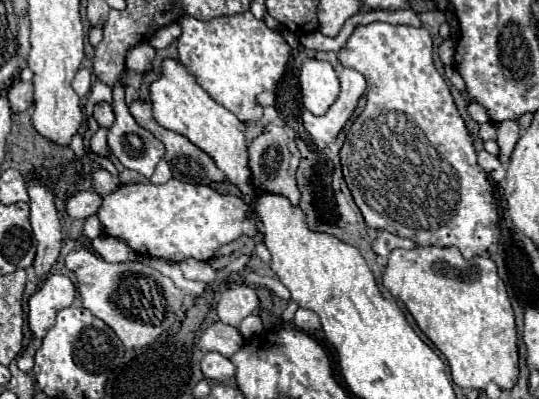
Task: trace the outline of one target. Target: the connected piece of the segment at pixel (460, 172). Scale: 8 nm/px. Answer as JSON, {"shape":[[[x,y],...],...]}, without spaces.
{"shape":[[[371,22],[371,24],[355,28],[355,32],[347,40],[345,48],[337,56],[339,56],[339,62],[345,68],[353,68],[353,70],[361,72],[367,78],[367,106],[365,106],[363,114],[353,122],[351,130],[347,132],[347,140],[341,148],[343,176],[347,180],[347,186],[351,188],[351,194],[353,194],[367,226],[377,228],[377,230],[387,230],[387,232],[403,236],[403,238],[411,238],[417,246],[439,246],[439,248],[457,246],[465,258],[473,258],[473,256],[483,254],[501,236],[497,200],[495,200],[495,194],[493,194],[493,188],[491,188],[491,182],[489,182],[487,174],[477,164],[477,156],[475,156],[475,150],[473,150],[471,136],[465,128],[463,118],[459,116],[459,112],[455,108],[449,86],[445,84],[445,80],[441,78],[441,74],[433,66],[433,42],[431,42],[429,32],[425,28],[415,28],[415,26],[393,26],[393,24],[387,24],[387,22]]]}

